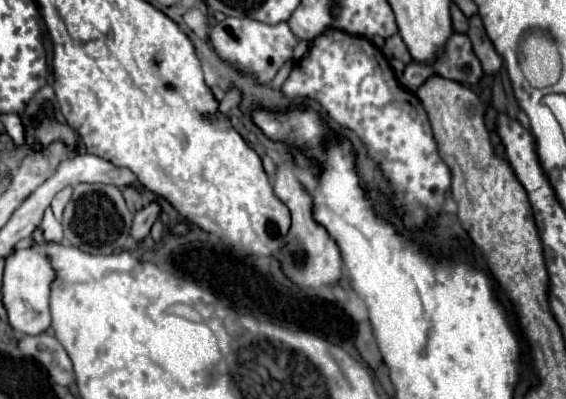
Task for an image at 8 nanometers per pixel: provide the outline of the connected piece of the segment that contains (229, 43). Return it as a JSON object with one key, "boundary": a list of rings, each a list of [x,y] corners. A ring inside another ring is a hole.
{"boundary":[[[227,17],[225,21],[211,27],[209,37],[221,59],[233,63],[239,69],[251,71],[259,83],[271,81],[281,69],[281,65],[293,57],[293,49],[299,43],[299,37],[291,31],[291,27],[285,21],[277,25],[267,25],[247,17]]]}

